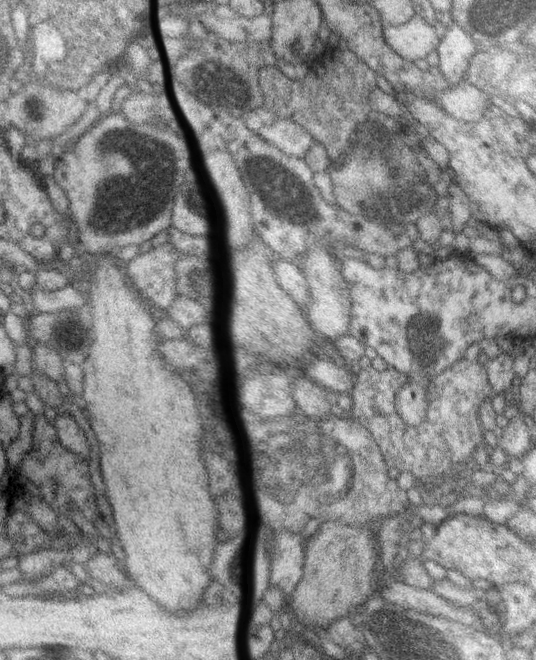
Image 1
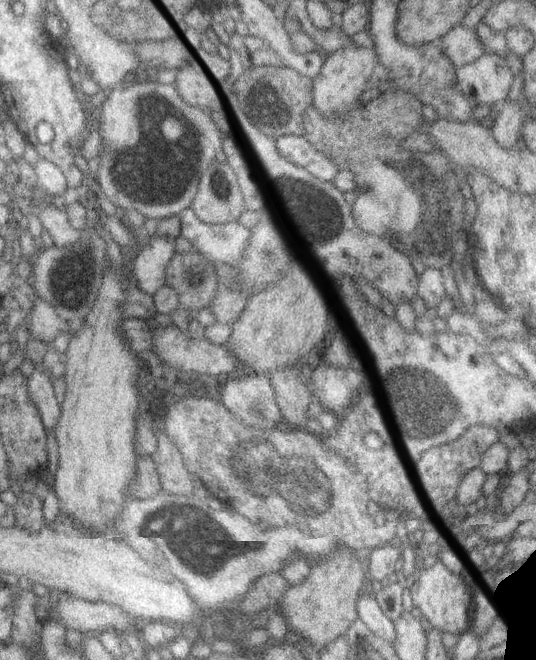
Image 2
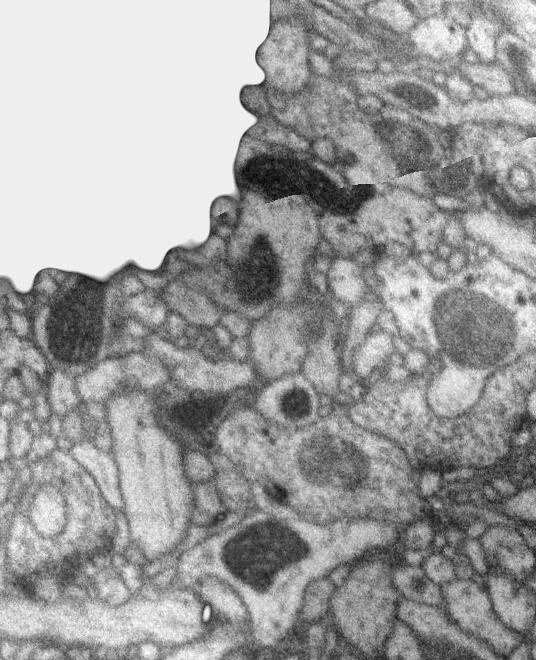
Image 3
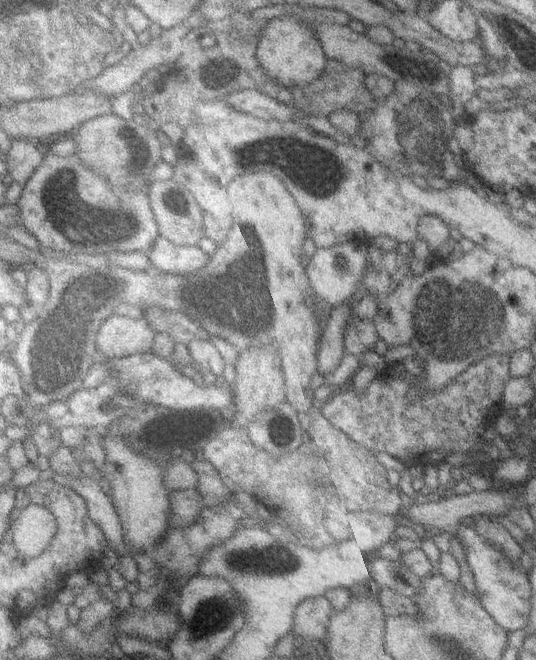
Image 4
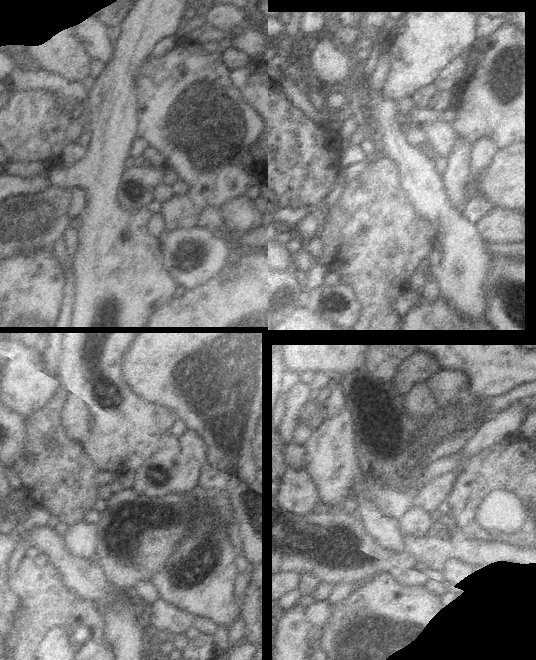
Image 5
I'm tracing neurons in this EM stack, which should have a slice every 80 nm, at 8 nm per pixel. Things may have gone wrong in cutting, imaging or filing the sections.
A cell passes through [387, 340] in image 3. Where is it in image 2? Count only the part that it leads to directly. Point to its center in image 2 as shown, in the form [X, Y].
[337, 390]

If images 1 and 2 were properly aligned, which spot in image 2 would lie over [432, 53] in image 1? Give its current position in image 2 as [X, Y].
[494, 100]

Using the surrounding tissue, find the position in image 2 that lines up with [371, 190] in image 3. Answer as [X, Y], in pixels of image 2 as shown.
[347, 227]

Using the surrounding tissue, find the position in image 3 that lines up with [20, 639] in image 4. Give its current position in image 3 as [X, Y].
[35, 622]

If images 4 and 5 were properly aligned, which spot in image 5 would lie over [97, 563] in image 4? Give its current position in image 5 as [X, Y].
[523, 444]

